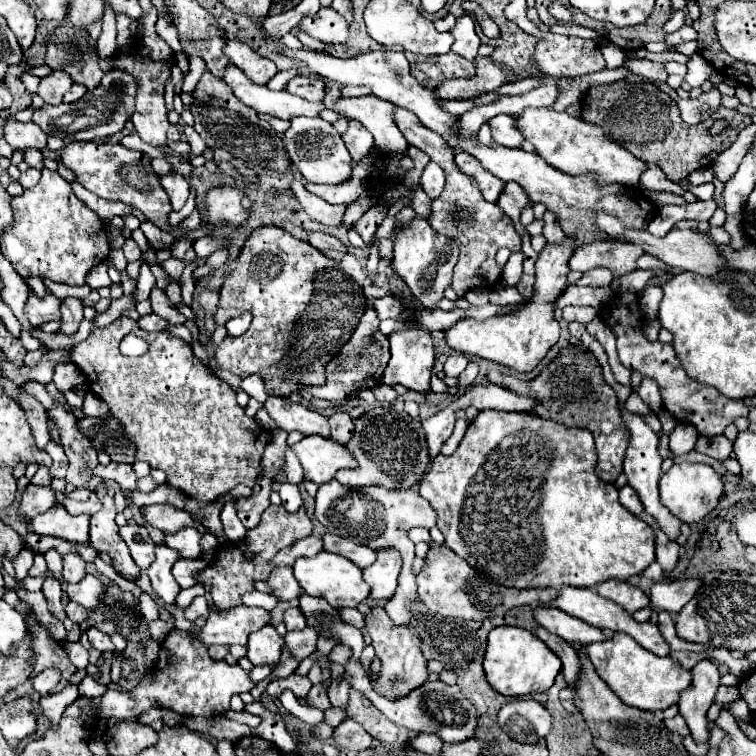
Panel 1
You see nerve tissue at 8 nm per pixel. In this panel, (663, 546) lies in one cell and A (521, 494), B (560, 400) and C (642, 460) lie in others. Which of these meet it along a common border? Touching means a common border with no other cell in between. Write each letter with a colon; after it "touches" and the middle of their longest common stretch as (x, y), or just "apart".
A: touches (654, 544)
B: apart
C: touches (666, 534)

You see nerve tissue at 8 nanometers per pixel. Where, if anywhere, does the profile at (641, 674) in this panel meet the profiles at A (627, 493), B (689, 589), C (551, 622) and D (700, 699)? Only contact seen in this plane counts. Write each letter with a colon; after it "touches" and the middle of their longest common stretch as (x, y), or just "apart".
A: apart
B: apart
C: touches (594, 642)
D: touches (685, 688)

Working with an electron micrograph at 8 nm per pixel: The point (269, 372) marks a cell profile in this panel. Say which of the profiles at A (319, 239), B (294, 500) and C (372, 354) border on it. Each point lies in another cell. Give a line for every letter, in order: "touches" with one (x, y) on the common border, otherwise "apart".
A: touches (315, 247)
B: apart
C: touches (343, 345)

